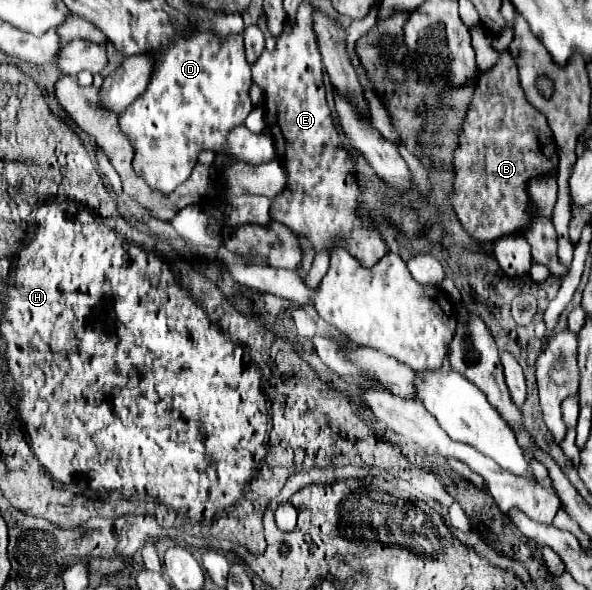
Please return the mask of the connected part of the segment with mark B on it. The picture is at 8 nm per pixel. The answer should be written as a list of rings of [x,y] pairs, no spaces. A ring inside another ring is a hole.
[[[503,53],[499,63],[493,69],[481,73],[479,85],[475,87],[475,95],[467,111],[467,119],[459,131],[459,149],[455,155],[453,205],[463,229],[475,241],[495,241],[499,237],[525,229],[533,217],[525,183],[529,175],[555,173],[557,163],[559,163],[559,157],[557,157],[551,129],[547,127],[547,119],[531,103],[527,103],[523,89],[519,85],[517,67],[513,59],[509,57],[509,53]]]

